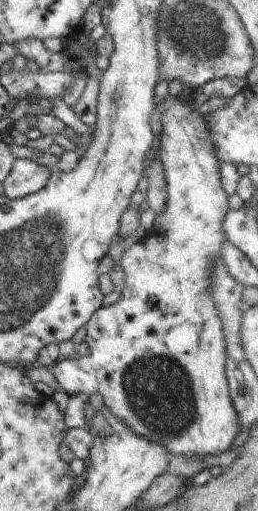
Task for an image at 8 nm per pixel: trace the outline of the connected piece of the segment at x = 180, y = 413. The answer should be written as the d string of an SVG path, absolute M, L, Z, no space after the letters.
M186 92L181 96L170 96L167 95L164 100L159 101L155 104L155 112L160 114L160 122L162 122L162 138L160 140L160 160L161 166L163 167L163 174L166 182L166 206L164 206L164 212L158 216L158 220L154 220L154 226L144 240L139 241L134 246L130 246L128 250L124 250L124 254L120 256L120 268L124 272L124 286L119 288L121 290L121 297L118 302L114 302L111 306L100 308L88 323L85 325L86 328L86 344L90 348L90 356L77 356L73 355L68 358L60 358L57 360L52 367L52 375L62 392L68 396L76 394L86 394L90 396L97 393L102 396L104 405L110 414L114 414L114 418L118 418L120 422L124 422L134 434L154 442L154 444L160 444L166 448L166 456L182 455L182 456L201 456L222 454L230 449L235 442L238 433L241 431L240 424L238 424L238 414L236 414L236 408L230 399L229 385L227 382L226 371L226 350L224 346L224 334L222 332L222 320L218 316L218 310L212 302L212 268L216 266L216 262L220 260L222 254L222 246L226 242L226 234L224 234L224 228L222 228L222 222L224 222L224 216L229 210L228 196L226 192L222 190L222 184L220 184L220 168L218 164L220 161L214 154L214 138L210 134L210 126L204 118L205 108L197 110L192 106L191 101L194 99L193 93Z

